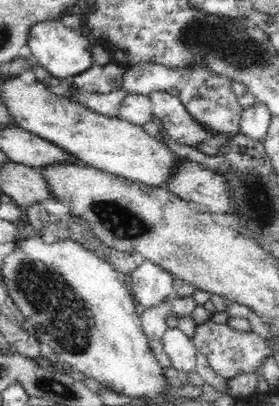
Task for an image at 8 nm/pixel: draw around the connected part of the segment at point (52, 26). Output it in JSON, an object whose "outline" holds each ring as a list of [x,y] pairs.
{"outline":[[[61,19],[35,23],[29,31],[27,44],[37,63],[61,81],[81,74],[92,66],[92,47],[88,43],[88,37],[82,37],[76,33],[76,30],[66,27]]]}

